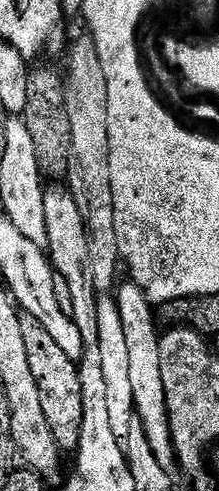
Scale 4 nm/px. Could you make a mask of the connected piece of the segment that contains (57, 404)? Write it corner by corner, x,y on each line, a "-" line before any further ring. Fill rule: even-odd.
22,312
19,320
21,334
24,335
25,351
28,352
29,367
32,368
33,379
39,385
40,401
48,427
62,452
77,451
80,424
84,424
84,404
78,375
79,363
73,362
57,346
56,340
52,340
52,335
46,331
44,324
40,324
40,320
36,320
36,316

